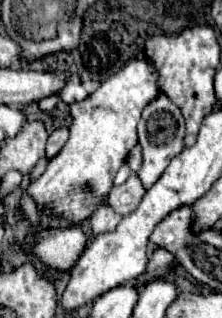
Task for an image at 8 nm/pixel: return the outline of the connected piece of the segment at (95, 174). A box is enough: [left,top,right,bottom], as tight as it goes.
[26,56,162,220]

